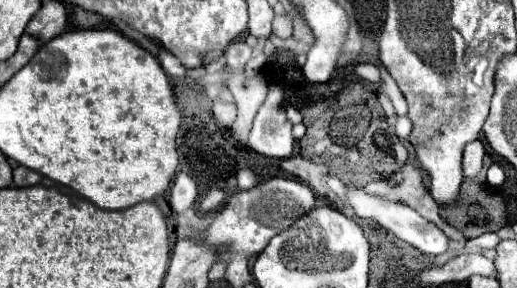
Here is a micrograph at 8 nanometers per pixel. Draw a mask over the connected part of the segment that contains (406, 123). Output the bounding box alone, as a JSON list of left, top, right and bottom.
[394,117,412,139]

